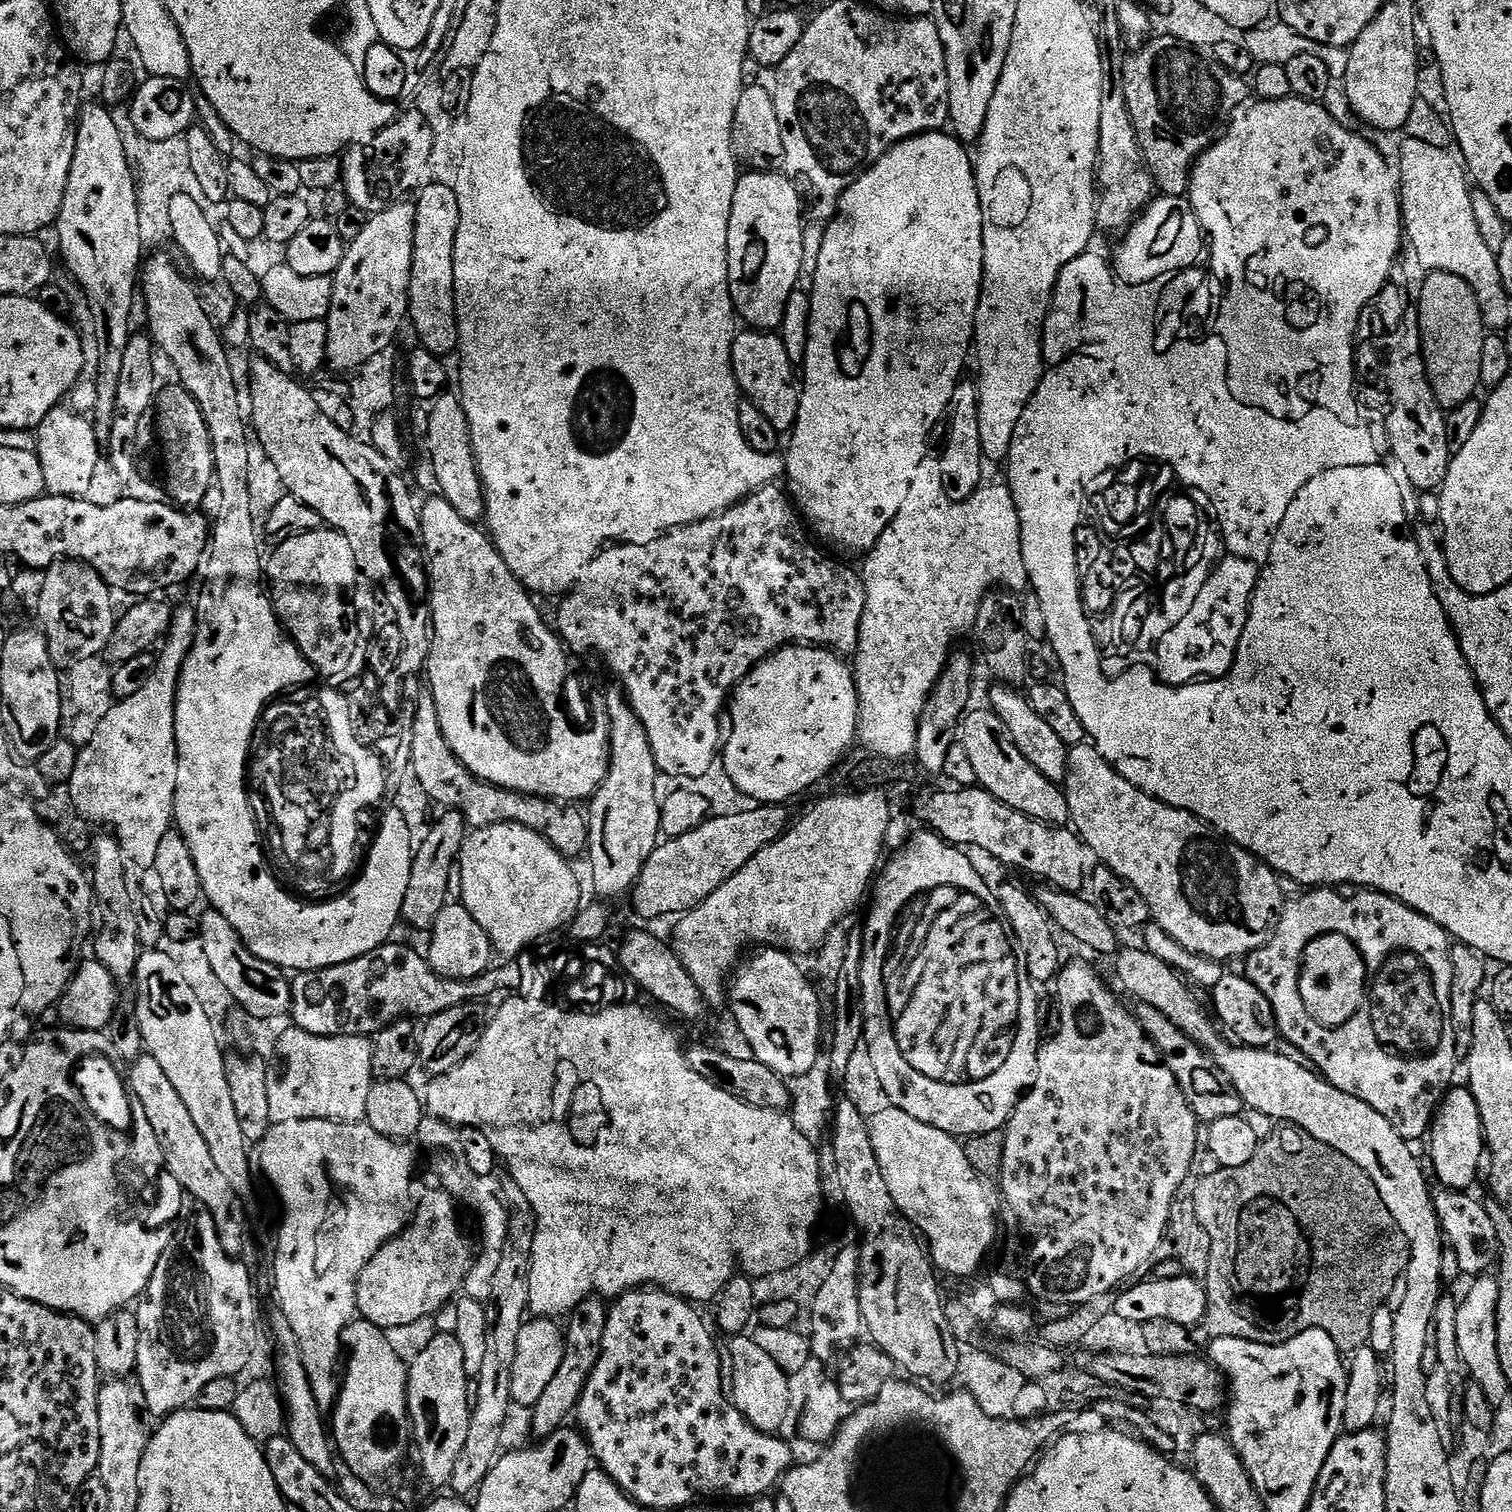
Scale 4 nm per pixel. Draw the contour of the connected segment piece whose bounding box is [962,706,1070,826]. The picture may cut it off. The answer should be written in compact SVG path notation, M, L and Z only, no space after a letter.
M980 706L965 715L962 721L962 746L966 754L970 754L976 784L994 798L1043 824L1064 826L1069 823L1068 803L1063 787L1059 783L1048 781L1022 756L1002 718L993 711Z

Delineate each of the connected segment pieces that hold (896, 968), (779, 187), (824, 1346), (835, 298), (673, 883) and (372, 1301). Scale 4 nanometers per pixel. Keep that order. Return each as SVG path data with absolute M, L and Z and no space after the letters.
M921 830L892 861L883 865L882 871L879 873L878 879L874 884L874 896L876 892L876 901L872 904L872 909L868 912L868 925L862 931L862 939L864 942L864 958L863 964L860 967L862 974L862 1002L866 1010L866 1022L864 1028L863 1043L870 1046L870 1058L874 1062L874 1066L878 1069L878 1078L882 1081L882 1087L886 1089L886 1094L890 1094L890 1102L894 1108L902 1110L906 1114L910 1114L910 1118L918 1118L918 1122L926 1122L930 1126L934 1126L938 1130L942 1130L946 1134L957 1138L975 1138L978 1135L986 1134L990 1131L1001 1130L1007 1125L1009 1118L1012 1117L1012 1112L1016 1108L1016 1103L1020 1101L1020 1097L1024 1095L1032 1086L1032 1079L1036 1077L1036 1063L1038 1062L1038 1054L1040 1053L1040 1045L1042 1043L1042 1007L1036 1001L1037 985L1028 976L1028 968L1024 964L1024 954L1020 950L1020 943L1014 934L1014 930L1010 926L1010 922L1006 918L1006 914L1000 905L1000 897L984 881L984 876L978 869L972 865L972 860L967 856L967 851L961 850L959 847L953 846L945 841L942 837L936 835L931 830Z
M745 171L736 181L734 206L730 206L728 231L728 285L736 315L752 330L776 330L781 327L786 304L802 280L802 240L806 225L800 217L802 197L796 185L780 172Z
M841 1254L837 1258L834 1270L829 1271L828 1280L822 1284L817 1296L810 1301L812 1308L810 1341L812 1355L816 1360L828 1360L835 1354L836 1348L847 1349L855 1345L859 1341L856 1339L859 1338L860 1332L862 1336L865 1331L862 1308L859 1305L859 1268L860 1261L855 1255Z
M944 130L924 132L921 136L912 136L909 140L895 144L877 164L871 165L868 171L863 172L844 191L844 197L840 199L840 207L837 208L836 215L832 217L830 223L825 227L825 238L822 242L821 254L818 257L817 270L810 276L810 282L812 282L812 290L810 289L812 312L809 314L808 345L806 346L805 358L802 363L804 376L802 372L798 418L796 419L796 424L792 427L790 433L792 441L788 444L788 452L786 451L786 481L788 480L789 485L787 484L787 487L794 497L795 507L806 521L807 527L817 537L820 535L830 547L837 548L840 552L861 552L861 554L871 552L876 547L878 538L882 538L886 526L890 526L890 522L894 522L899 508L902 507L902 501L904 501L907 492L910 490L910 482L914 482L914 474L918 470L918 466L922 466L924 457L929 455L929 432L934 430L937 423L945 419L946 413L951 409L952 396L956 392L956 385L961 383L963 377L960 375L964 372L964 363L967 362L968 356L970 360L970 353L974 348L976 315L978 314L978 306L980 305L980 288L984 284L984 247L982 246L982 206L978 198L978 190L976 189L976 169L973 157L970 155L970 152L968 156L968 152L969 149L965 145L961 144L955 136Z
M760 804L752 806L749 812L713 815L694 830L657 843L630 893L637 914L656 920L659 916L675 917L691 912L707 896L714 894L718 886L738 874L738 870L742 870L758 850L770 846L788 831L794 820L788 810L783 804Z
M443 1190L428 1191L428 1198L420 1210L420 1219L416 1228L412 1228L403 1239L396 1241L391 1247L382 1245L378 1254L362 1270L360 1280L356 1284L356 1307L359 1315L371 1324L377 1324L385 1330L392 1327L410 1326L419 1320L435 1317L433 1309L445 1297L453 1299L463 1289L464 1279L472 1268L472 1259L468 1257L468 1247L460 1239L456 1231L456 1223L461 1217L456 1212L453 1197Z

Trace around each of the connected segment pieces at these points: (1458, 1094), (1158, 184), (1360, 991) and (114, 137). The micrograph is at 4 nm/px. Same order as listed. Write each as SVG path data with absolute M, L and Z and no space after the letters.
M1454 1086L1445 1093L1433 1117L1429 1142L1430 1160L1437 1178L1443 1183L1441 1185L1453 1191L1471 1189L1478 1174L1480 1160L1484 1158L1486 1145L1477 1100L1466 1086Z
M1157 35L1133 52L1136 53L1133 56L1131 53L1124 61L1124 89L1136 140L1140 143L1140 155L1144 157L1148 173L1152 175L1153 185L1163 195L1185 195L1196 159L1224 135L1230 121L1245 107L1244 99L1250 96L1249 85L1244 85L1241 77L1227 72L1221 64L1203 64L1193 49L1184 47L1172 37Z
M1324 938L1310 946L1306 956L1304 980L1302 980L1302 994L1306 1004L1314 1016L1322 1022L1342 1022L1352 1018L1363 1007L1367 997L1367 968L1365 961L1360 961L1356 950L1350 946L1350 940Z
M81 103L80 114L76 122L76 149L74 150L74 162L70 166L70 178L66 182L66 194L62 198L60 215L56 217L54 233L60 239L60 252L64 255L64 264L72 271L74 279L80 283L80 288L84 291L84 296L88 299L88 308L92 311L92 324L96 327L96 352L100 357L96 360L96 416L94 415L94 427L96 430L96 441L101 446L107 446L111 438L111 426L114 424L115 398L118 395L119 375L122 369L122 358L126 351L130 331L128 331L128 315L132 312L132 303L138 300L138 277L142 272L142 259L140 255L146 251L146 245L139 237L139 198L137 196L137 181L135 180L133 169L128 164L126 154L123 152L122 137L118 134L118 129L114 126L109 109L103 103L96 104Z

